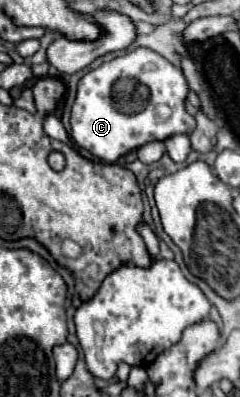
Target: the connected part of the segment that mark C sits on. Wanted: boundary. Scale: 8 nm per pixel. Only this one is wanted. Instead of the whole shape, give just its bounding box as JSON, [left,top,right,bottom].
[69,47,195,163]

